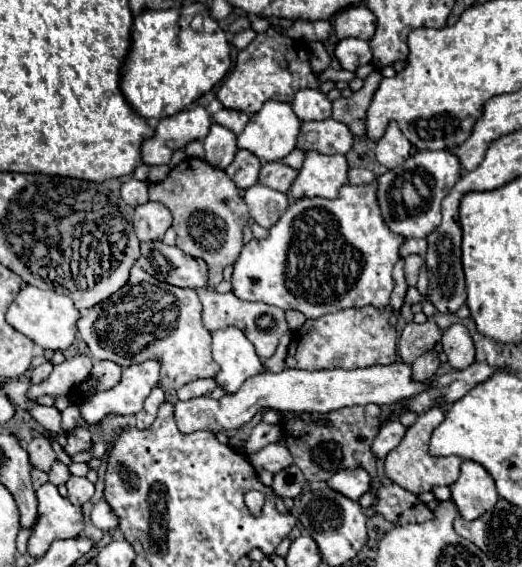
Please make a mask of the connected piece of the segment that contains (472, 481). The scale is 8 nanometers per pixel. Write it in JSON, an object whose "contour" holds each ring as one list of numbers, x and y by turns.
{"contour":[[475,461,461,463,461,475,451,485,451,499,463,519,473,521,493,509,499,495,493,477]]}

